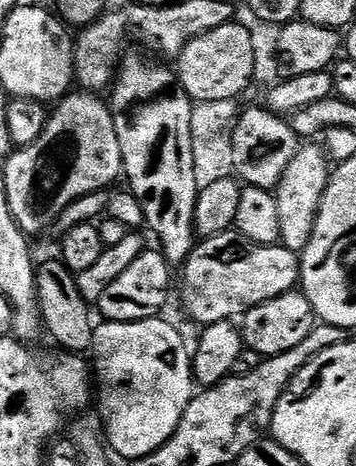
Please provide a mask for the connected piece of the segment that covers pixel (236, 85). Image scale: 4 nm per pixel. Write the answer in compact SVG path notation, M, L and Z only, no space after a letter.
M231 21L188 41L188 45L176 56L176 83L195 104L208 101L237 100L255 82L256 53L252 49L252 36L236 21Z

